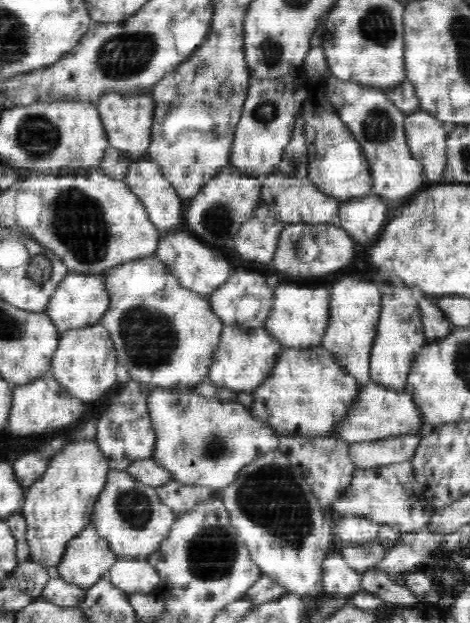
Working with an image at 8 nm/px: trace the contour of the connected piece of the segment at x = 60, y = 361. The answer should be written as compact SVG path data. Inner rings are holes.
M100 323L68 330L60 335L60 342L52 358L49 373L53 374L69 395L85 401L97 400L115 384L115 368L118 365L116 349L109 338L108 330Z

